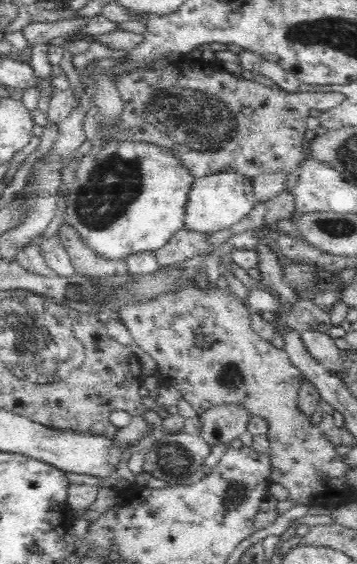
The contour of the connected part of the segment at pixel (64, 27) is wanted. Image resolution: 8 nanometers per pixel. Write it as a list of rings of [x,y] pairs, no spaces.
[[[73,18],[72,20],[59,20],[58,22],[31,23],[23,28],[22,32],[29,49],[32,49],[39,43],[46,44],[57,37],[77,33],[76,31],[84,26],[86,21],[86,18]]]

